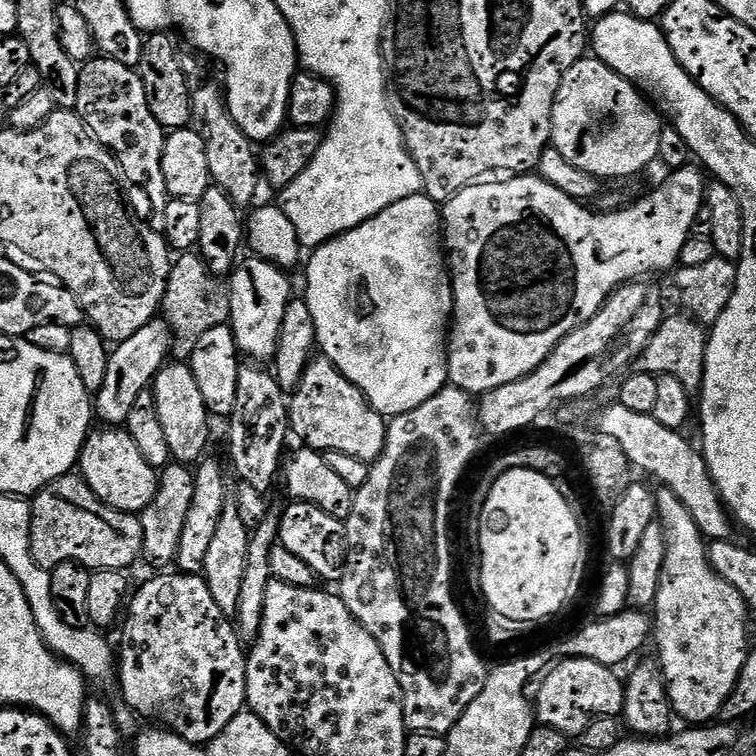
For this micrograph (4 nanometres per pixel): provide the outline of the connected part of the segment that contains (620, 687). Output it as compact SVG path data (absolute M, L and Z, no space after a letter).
M564 658L556 663L539 681L536 696L534 692L534 716L540 724L558 730L563 736L576 738L600 716L619 717L623 713L625 681L621 677L619 680L613 669L593 660Z

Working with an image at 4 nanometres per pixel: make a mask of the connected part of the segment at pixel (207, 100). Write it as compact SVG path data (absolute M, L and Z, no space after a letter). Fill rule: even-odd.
M219 83L216 84L200 84L192 88L191 127L202 138L202 146L206 146L206 162L210 165L211 183L221 188L236 203L237 208L244 210L260 192L262 169L257 149L252 149L255 148L253 140L241 130L238 122L234 122L228 109L225 89Z

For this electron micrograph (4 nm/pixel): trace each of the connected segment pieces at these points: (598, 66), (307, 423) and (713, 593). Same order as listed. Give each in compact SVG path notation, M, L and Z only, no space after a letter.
M585 58L570 66L566 78L562 78L562 86L554 102L551 147L556 148L570 166L578 166L578 170L595 176L601 182L620 180L623 176L636 176L643 168L657 163L661 129L661 113L645 99L635 84L622 79L601 60Z
M327 358L313 359L302 382L291 393L288 405L288 423L293 437L315 452L350 454L369 466L376 463L386 446L388 426L385 417Z
M661 487L656 492L656 515L664 531L664 562L662 582L658 582L658 594L654 605L654 644L660 651L658 663L664 673L664 685L668 690L668 700L673 713L685 720L688 726L707 726L719 717L742 666L746 663L750 641L748 641L748 604L714 570L708 557L706 538L698 530L690 510L668 488Z

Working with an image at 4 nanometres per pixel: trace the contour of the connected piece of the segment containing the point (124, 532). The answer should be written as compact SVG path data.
M79 474L60 476L50 482L31 497L32 521L30 522L30 550L34 554L34 562L46 569L57 568L62 562L73 560L89 570L114 568L128 570L128 567L137 559L141 559L144 547L142 546L142 526L139 515L131 512L120 512L103 504L90 490L84 477Z

